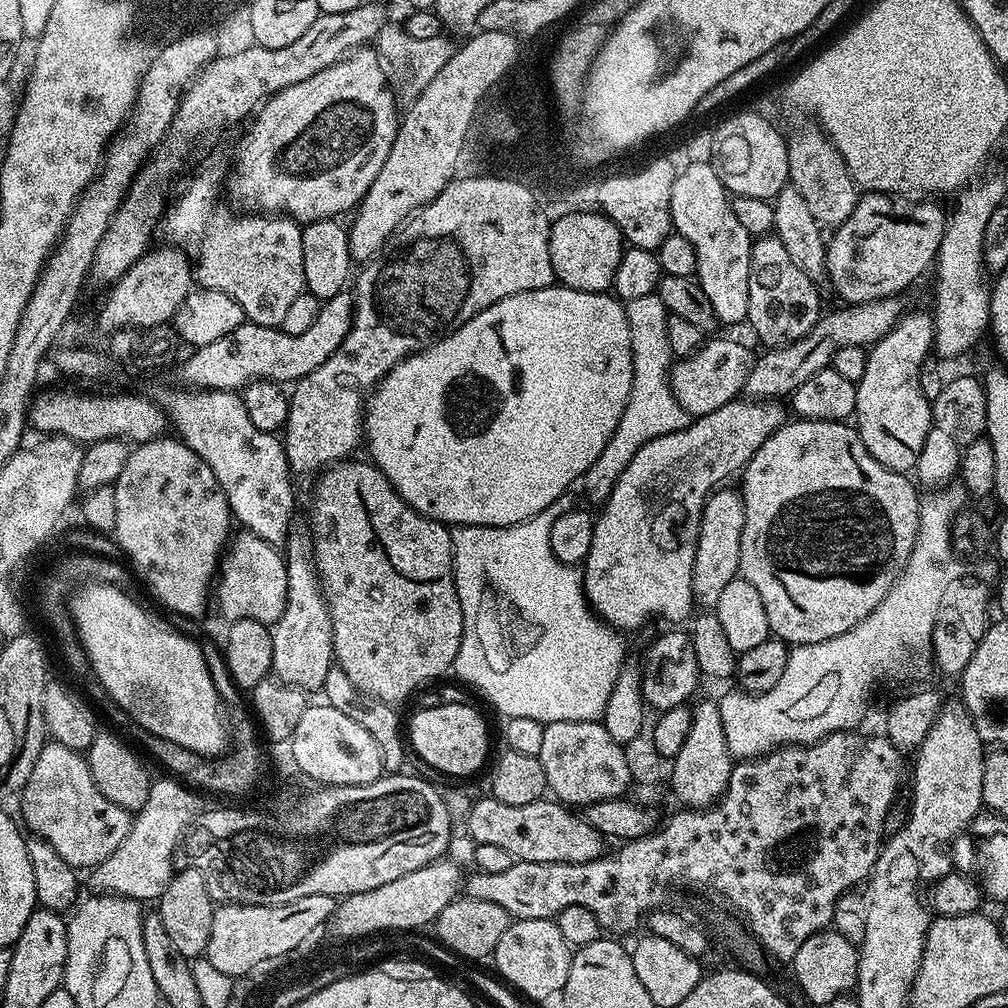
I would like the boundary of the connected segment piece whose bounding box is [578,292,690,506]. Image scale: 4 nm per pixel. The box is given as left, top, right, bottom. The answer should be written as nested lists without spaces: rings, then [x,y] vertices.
[[[656,292],[634,298],[624,304],[624,313],[630,326],[632,343],[630,398],[626,402],[626,410],[622,410],[622,418],[618,418],[614,434],[610,434],[610,442],[606,442],[602,454],[594,458],[594,462],[578,481],[579,487],[584,487],[585,498],[595,506],[603,506],[608,501],[622,470],[630,466],[630,458],[634,458],[634,454],[638,454],[646,442],[662,438],[662,434],[674,434],[690,422],[687,410],[680,405],[672,389],[670,373],[674,357],[670,350],[670,338],[666,338],[669,314],[662,298]]]

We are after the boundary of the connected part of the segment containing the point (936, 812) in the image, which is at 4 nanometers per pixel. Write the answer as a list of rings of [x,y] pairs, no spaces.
[[[945,699],[929,733],[914,752],[916,769],[910,772],[912,813],[904,828],[904,840],[912,847],[916,859],[916,872],[927,882],[935,882],[953,871],[951,855],[945,849],[985,807],[982,796],[985,755],[986,745],[978,738],[963,700]]]

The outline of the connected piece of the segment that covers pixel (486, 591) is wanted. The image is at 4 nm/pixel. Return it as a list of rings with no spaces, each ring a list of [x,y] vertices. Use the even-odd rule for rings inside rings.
[[[555,507],[542,510],[534,518],[514,526],[491,528],[490,526],[466,526],[465,524],[453,527],[452,533],[452,569],[458,602],[462,606],[464,615],[464,637],[462,646],[456,655],[454,673],[460,680],[465,680],[472,688],[477,688],[498,711],[501,717],[507,718],[534,718],[540,724],[553,724],[567,720],[600,720],[606,710],[606,698],[610,698],[610,690],[614,690],[614,682],[618,678],[621,666],[624,665],[625,637],[617,629],[605,624],[592,611],[587,596],[584,594],[583,575],[573,565],[558,562],[550,550],[550,526],[554,526],[558,515]]]

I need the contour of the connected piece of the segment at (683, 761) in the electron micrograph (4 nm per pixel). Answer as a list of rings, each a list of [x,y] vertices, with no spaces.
[[[715,699],[704,700],[692,708],[690,734],[682,742],[682,750],[671,761],[672,776],[680,783],[681,805],[690,808],[710,808],[723,796],[730,782],[734,758],[726,746],[726,730],[722,730],[722,714]]]

